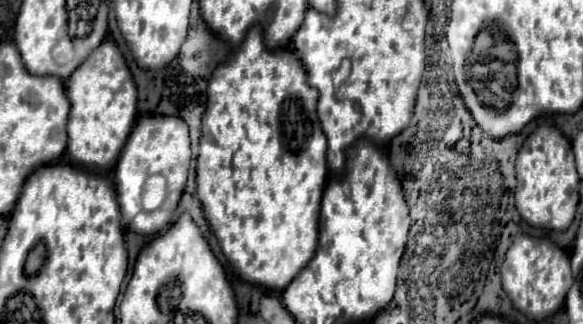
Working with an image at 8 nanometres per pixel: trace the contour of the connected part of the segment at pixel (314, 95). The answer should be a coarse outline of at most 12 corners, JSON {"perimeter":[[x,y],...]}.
{"perimeter":[[253,27],[207,85],[197,195],[243,281],[315,253],[319,93]]}

